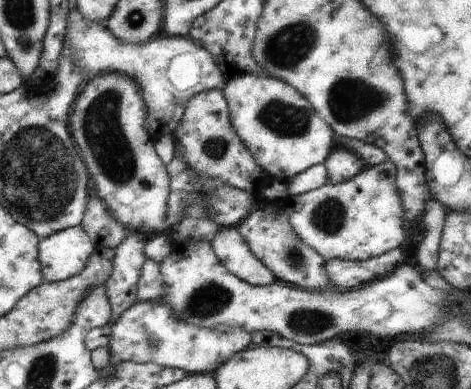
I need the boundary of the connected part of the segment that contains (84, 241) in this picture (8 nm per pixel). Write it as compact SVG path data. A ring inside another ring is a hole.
M80 225L40 240L39 260L44 282L60 282L77 275L95 248Z

